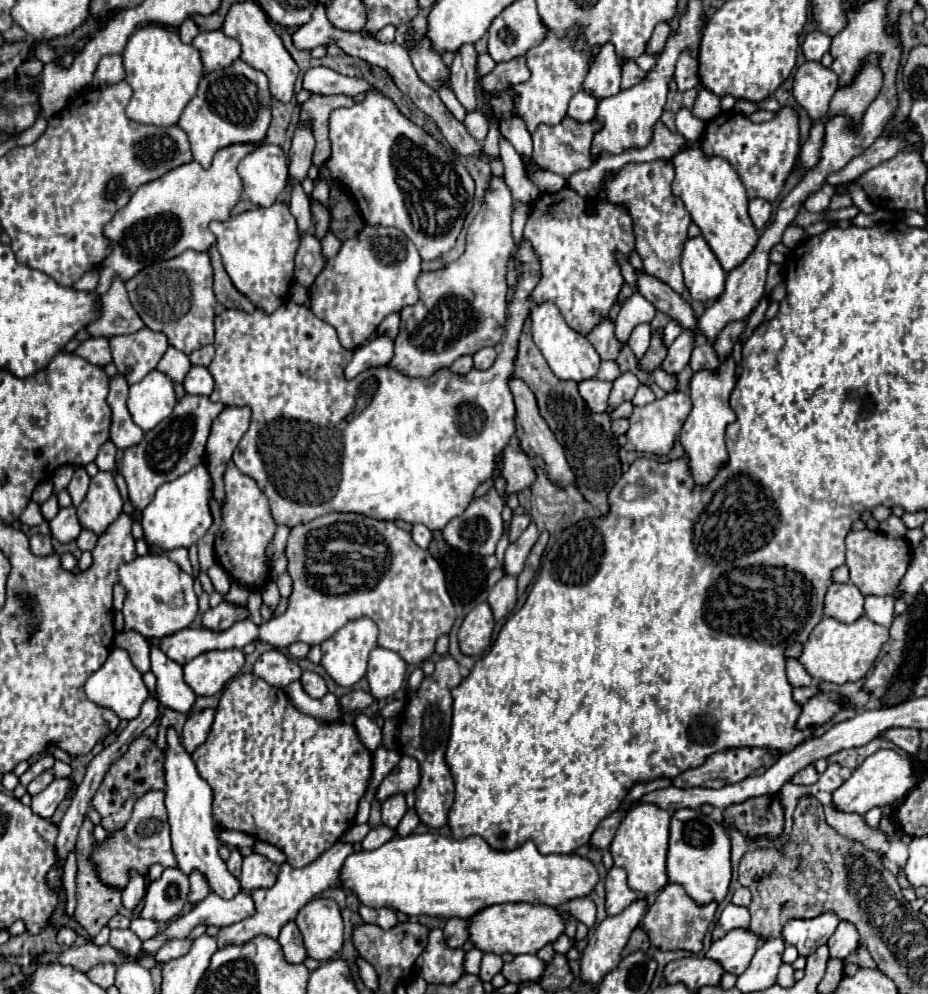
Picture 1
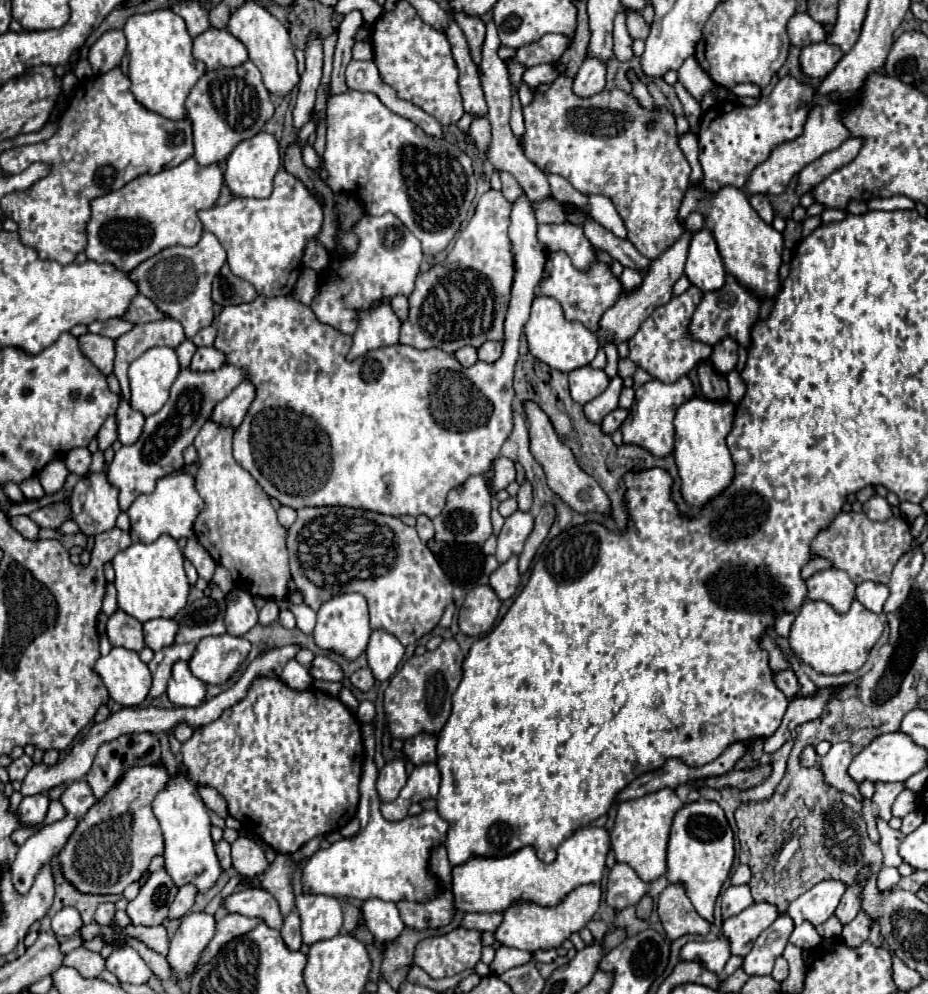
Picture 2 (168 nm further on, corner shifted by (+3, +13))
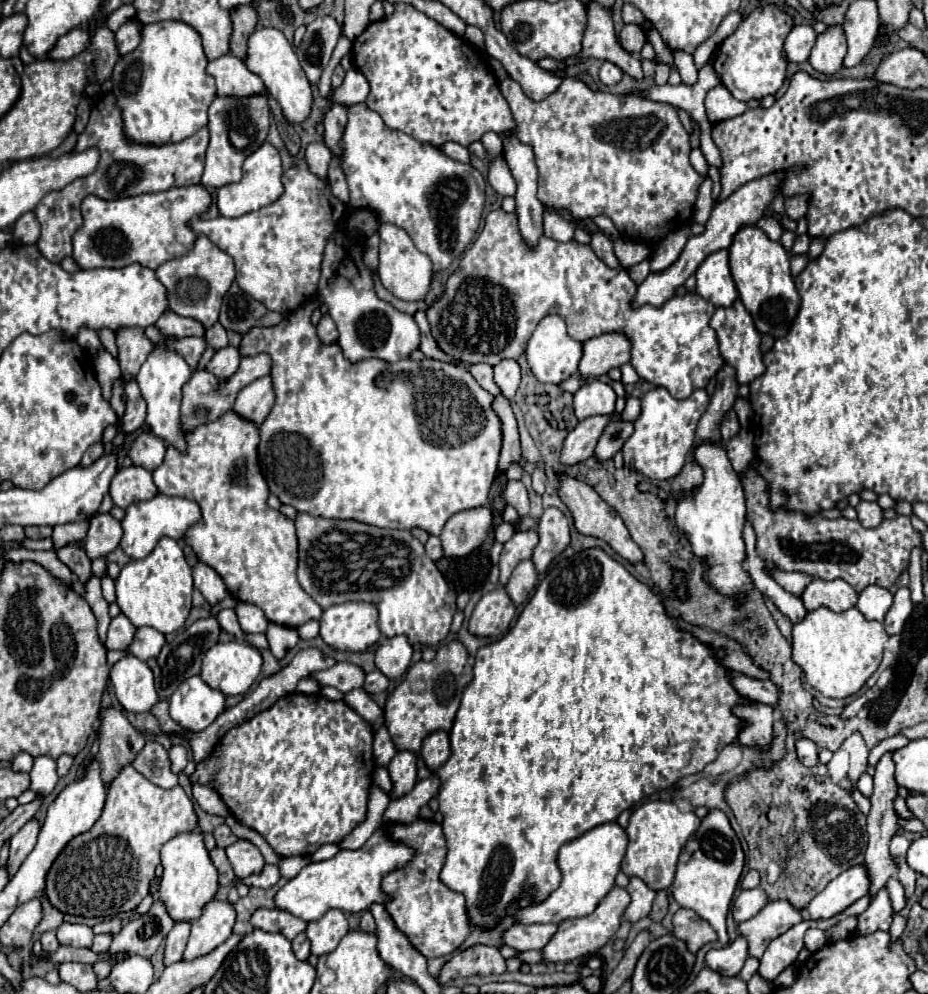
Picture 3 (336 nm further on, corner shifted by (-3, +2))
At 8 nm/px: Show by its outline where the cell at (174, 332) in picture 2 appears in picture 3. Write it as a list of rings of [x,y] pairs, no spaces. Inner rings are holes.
[[[188,336],[188,338],[180,338],[180,340],[166,340],[166,342],[160,342],[158,346],[170,346],[174,350],[178,350],[182,354],[182,358],[188,362],[188,366],[192,370],[196,370],[198,366],[198,360],[206,348],[206,342],[202,338],[196,338],[196,336]]]

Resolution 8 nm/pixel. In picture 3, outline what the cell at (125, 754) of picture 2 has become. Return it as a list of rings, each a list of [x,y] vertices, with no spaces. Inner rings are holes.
[[[100,708],[98,722],[98,760],[102,764],[102,780],[110,784],[120,768],[128,766],[134,756],[144,748],[146,738],[116,708]]]

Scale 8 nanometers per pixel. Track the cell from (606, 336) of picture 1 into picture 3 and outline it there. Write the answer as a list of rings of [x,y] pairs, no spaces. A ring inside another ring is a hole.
[[[502,208],[486,216],[484,230],[464,252],[461,261],[458,270],[448,278],[444,296],[430,306],[426,316],[438,346],[448,356],[464,362],[466,366],[478,362],[496,366],[504,358],[518,358],[524,352],[536,324],[548,314],[562,316],[568,324],[568,334],[578,342],[586,342],[588,338],[600,334],[610,334],[610,328],[612,332],[624,334],[632,344],[630,364],[634,366],[638,376],[656,386],[664,386],[678,400],[688,398],[698,388],[706,388],[708,380],[724,364],[718,352],[716,332],[708,324],[716,310],[710,302],[702,300],[698,294],[686,294],[670,298],[660,308],[650,304],[634,308],[632,302],[636,296],[636,282],[628,276],[626,270],[606,266],[590,246],[578,244],[576,240],[556,242],[542,236],[542,240],[538,240],[534,248],[526,248],[526,242],[518,232],[516,214],[508,214]]]

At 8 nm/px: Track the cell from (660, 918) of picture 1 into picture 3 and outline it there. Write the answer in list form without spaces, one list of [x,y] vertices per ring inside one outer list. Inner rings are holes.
[[[680,908],[676,914],[674,914],[674,936],[684,940],[688,944],[688,950],[690,952],[698,952],[704,944],[708,942],[714,942],[718,936],[716,932],[712,930],[712,926],[702,920],[694,910],[686,910],[686,908]]]

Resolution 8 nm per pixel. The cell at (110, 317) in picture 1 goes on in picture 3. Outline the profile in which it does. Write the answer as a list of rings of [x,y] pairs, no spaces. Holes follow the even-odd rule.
[[[168,310],[160,316],[160,320],[156,322],[156,326],[168,334],[168,336],[178,336],[178,338],[184,338],[184,336],[198,336],[198,338],[204,338],[204,328],[202,324],[198,324],[198,320],[192,320],[192,318],[184,318],[184,316],[178,316],[176,312]]]

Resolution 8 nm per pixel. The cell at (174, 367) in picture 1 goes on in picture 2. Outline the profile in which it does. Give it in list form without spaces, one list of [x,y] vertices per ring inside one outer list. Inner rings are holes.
[[[186,339],[186,341],[182,341],[174,351],[176,351],[176,355],[178,355],[180,367],[182,367],[182,369],[186,369],[186,367],[190,365],[190,359],[192,359],[194,351],[196,351],[196,345],[194,345],[190,339]]]

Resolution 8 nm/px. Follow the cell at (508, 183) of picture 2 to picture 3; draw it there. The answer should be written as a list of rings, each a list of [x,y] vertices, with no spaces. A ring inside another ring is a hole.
[[[496,158],[490,162],[488,182],[502,196],[514,196],[516,194],[516,182],[514,182],[514,176],[512,176],[504,158]]]

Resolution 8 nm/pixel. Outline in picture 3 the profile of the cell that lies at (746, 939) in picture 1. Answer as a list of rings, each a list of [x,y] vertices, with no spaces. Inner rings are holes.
[[[770,900],[756,916],[740,924],[740,934],[748,940],[750,956],[762,958],[774,938],[802,920],[802,910],[796,910],[788,900]]]

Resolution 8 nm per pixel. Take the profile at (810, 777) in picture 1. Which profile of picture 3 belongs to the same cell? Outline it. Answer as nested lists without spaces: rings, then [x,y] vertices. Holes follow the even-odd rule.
[[[808,738],[796,740],[796,754],[804,766],[816,766],[818,764],[818,746]]]

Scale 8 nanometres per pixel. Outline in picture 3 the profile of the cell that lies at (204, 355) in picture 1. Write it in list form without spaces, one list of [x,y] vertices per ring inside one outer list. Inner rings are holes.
[[[216,322],[214,326],[210,326],[206,330],[206,344],[212,346],[214,350],[220,350],[224,346],[228,346],[228,338],[226,338],[226,330],[222,328],[220,322]]]

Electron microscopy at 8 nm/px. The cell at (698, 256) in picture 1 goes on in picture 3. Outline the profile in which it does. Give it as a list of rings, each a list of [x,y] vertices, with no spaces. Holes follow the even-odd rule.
[[[728,250],[710,254],[696,270],[696,292],[714,306],[730,306],[738,298],[728,266]]]

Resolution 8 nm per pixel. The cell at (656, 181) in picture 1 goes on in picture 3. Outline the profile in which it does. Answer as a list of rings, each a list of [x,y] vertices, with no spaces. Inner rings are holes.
[[[512,78],[502,80],[500,90],[518,124],[518,138],[534,148],[538,166],[538,200],[544,206],[566,210],[578,220],[608,216],[622,238],[636,242],[660,240],[668,232],[688,224],[704,178],[694,172],[690,164],[690,136],[674,106],[640,96],[592,92],[576,78],[564,78],[562,86],[542,102],[530,100]]]

